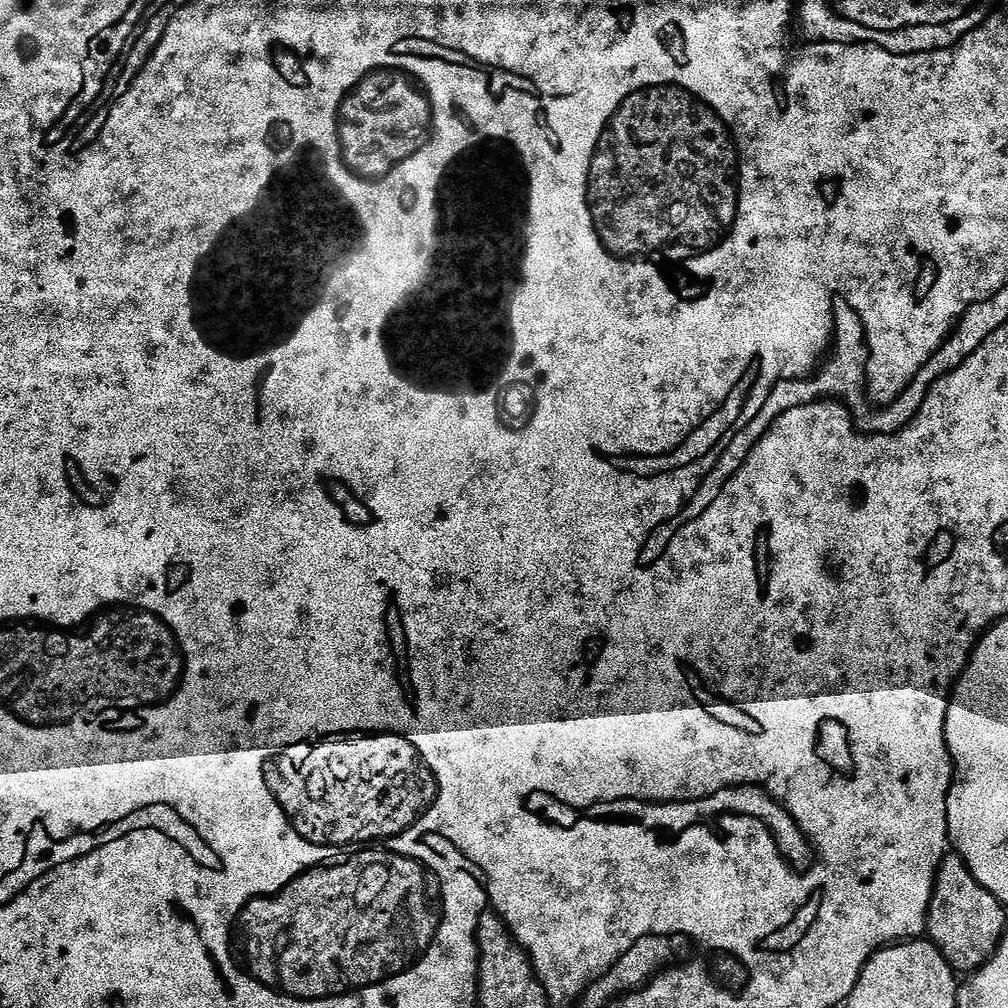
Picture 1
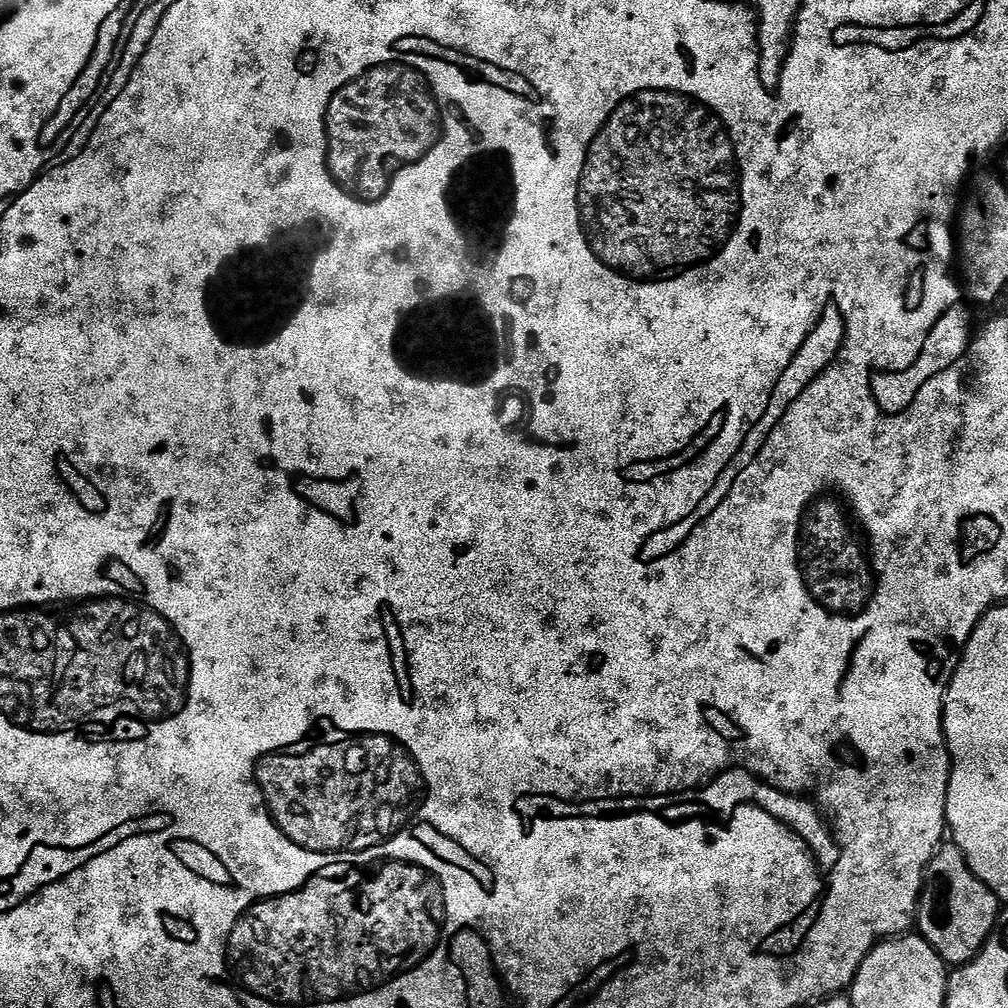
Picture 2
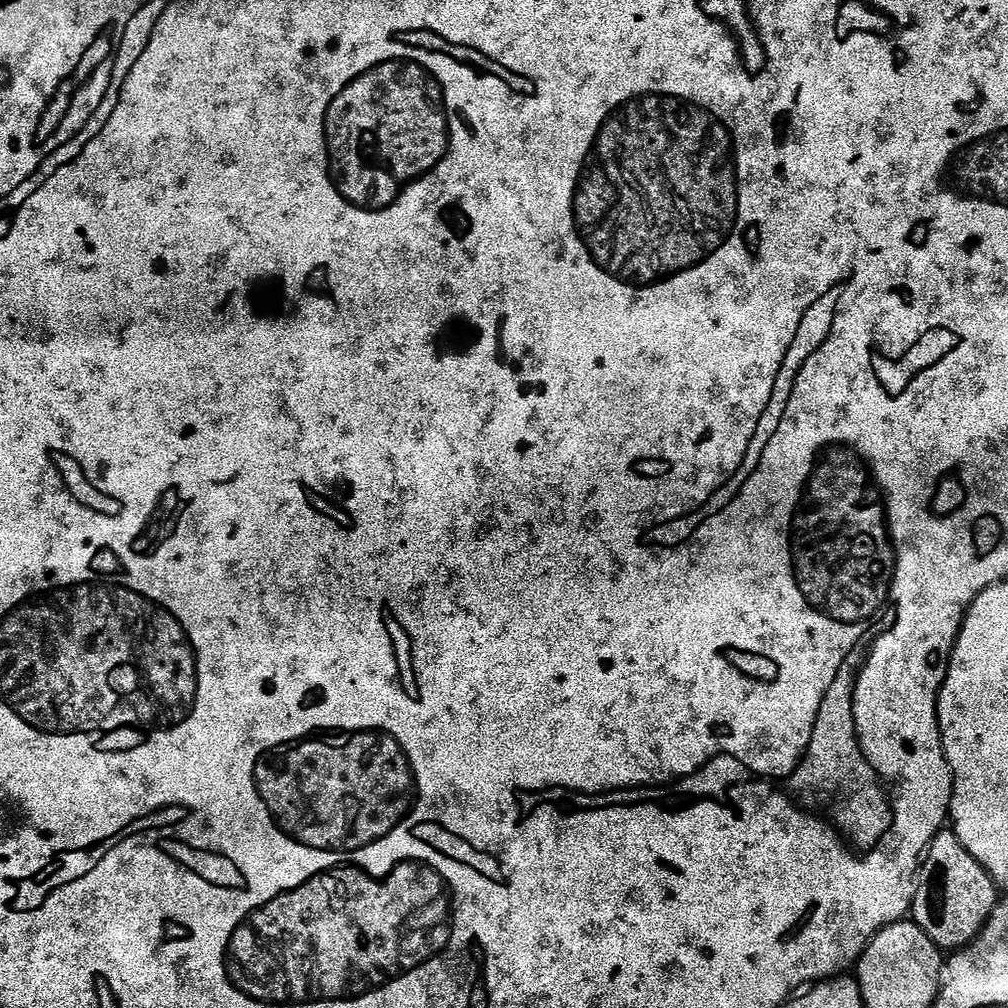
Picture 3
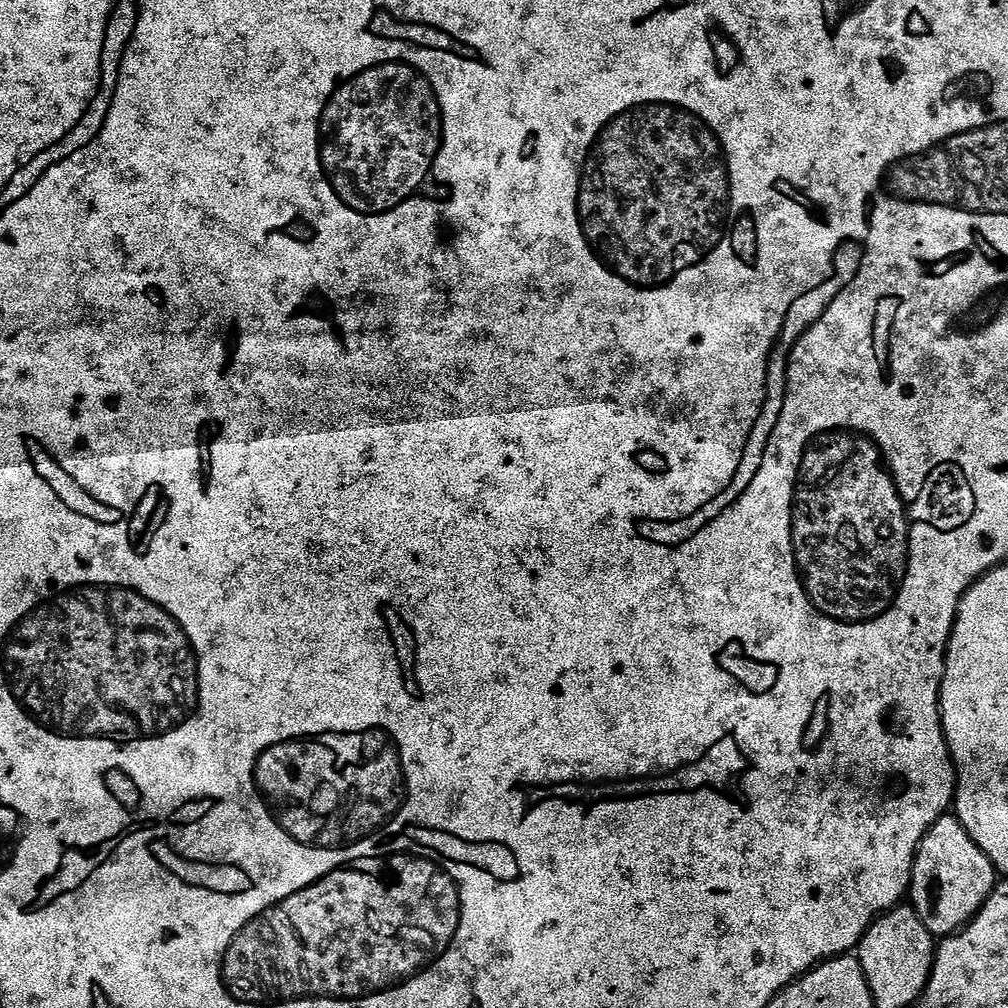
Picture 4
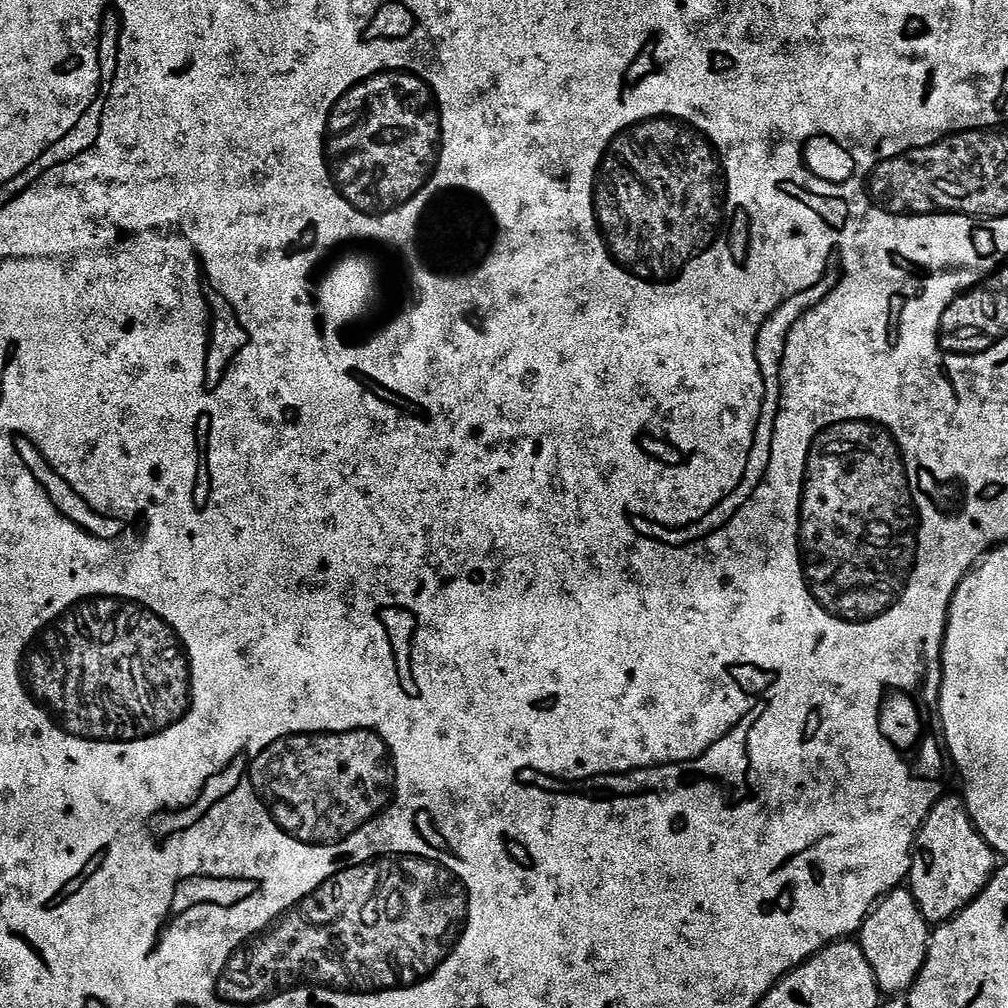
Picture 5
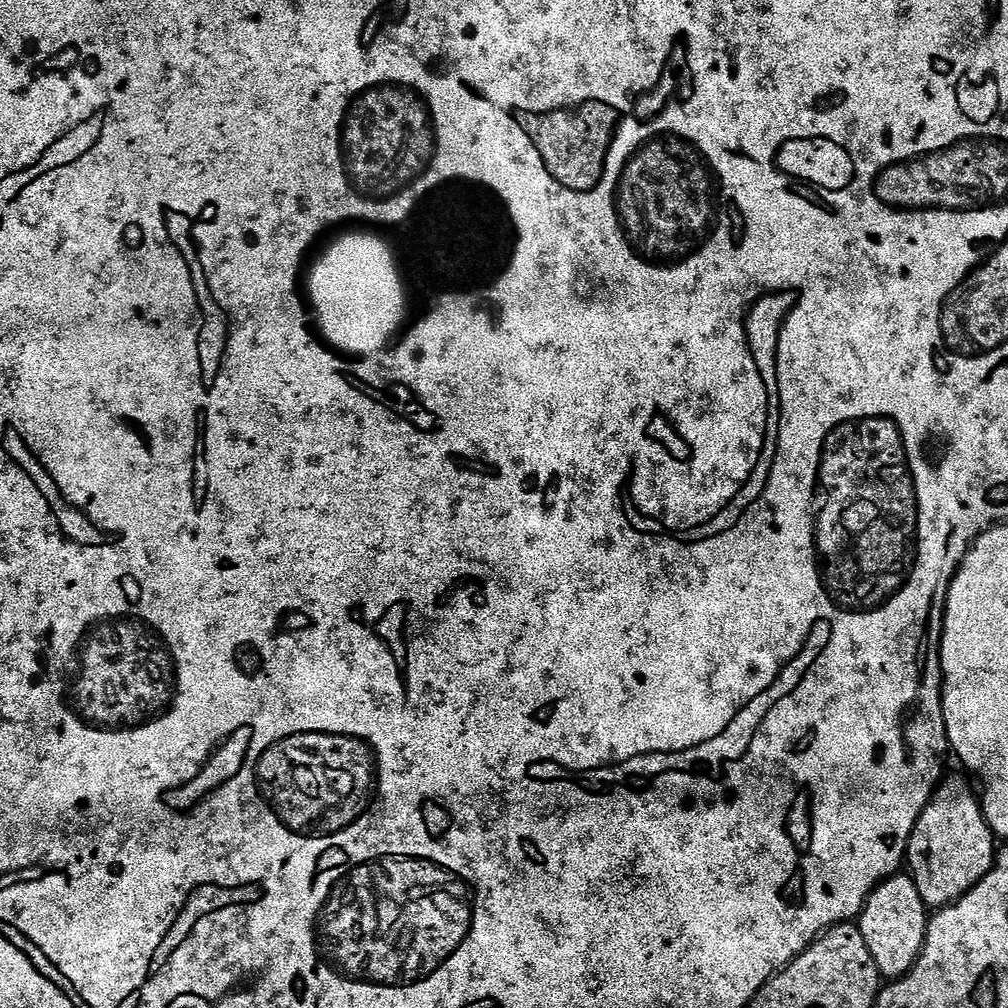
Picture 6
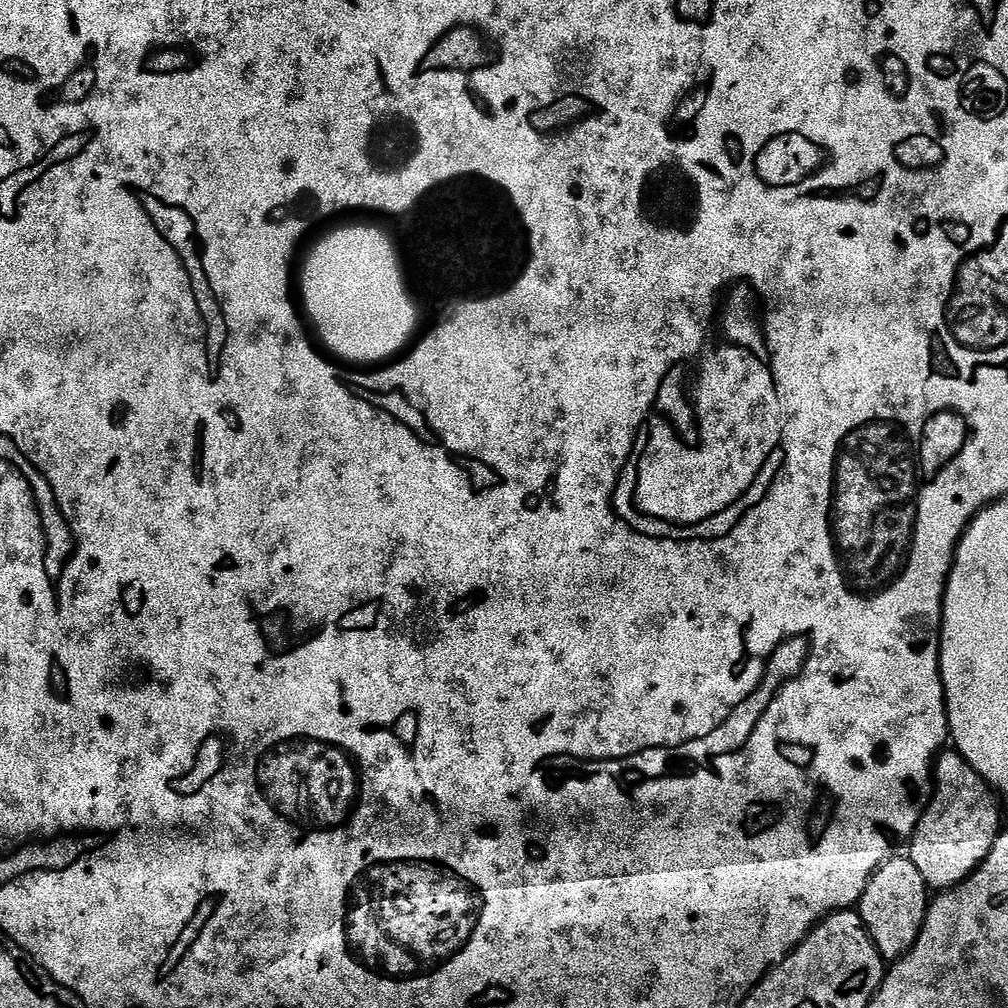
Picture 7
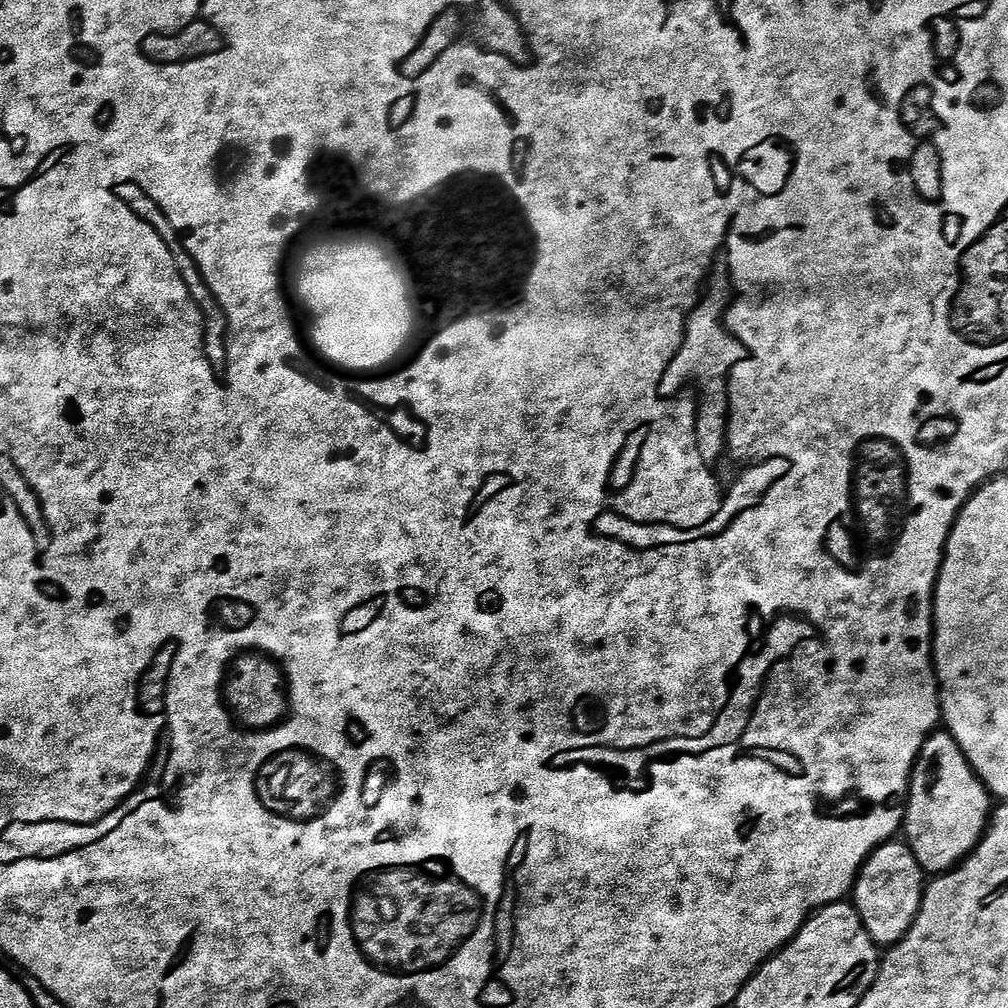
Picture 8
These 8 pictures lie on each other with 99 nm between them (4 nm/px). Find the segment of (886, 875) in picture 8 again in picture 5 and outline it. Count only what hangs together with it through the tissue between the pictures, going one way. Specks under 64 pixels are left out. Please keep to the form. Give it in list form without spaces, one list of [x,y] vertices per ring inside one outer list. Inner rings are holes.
[[[901,886],[889,892],[868,913],[858,933],[860,949],[866,954],[866,962],[874,970],[876,984],[884,994],[903,994],[920,976],[928,957],[930,925],[920,913],[918,902],[907,887]]]

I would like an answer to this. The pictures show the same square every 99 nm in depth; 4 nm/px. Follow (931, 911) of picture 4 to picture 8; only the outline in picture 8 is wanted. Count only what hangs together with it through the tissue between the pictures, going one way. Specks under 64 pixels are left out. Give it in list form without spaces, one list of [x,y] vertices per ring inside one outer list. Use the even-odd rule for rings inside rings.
[[[937,730],[922,746],[906,797],[903,835],[908,849],[928,874],[952,871],[980,845],[990,823],[994,800],[947,730]]]

